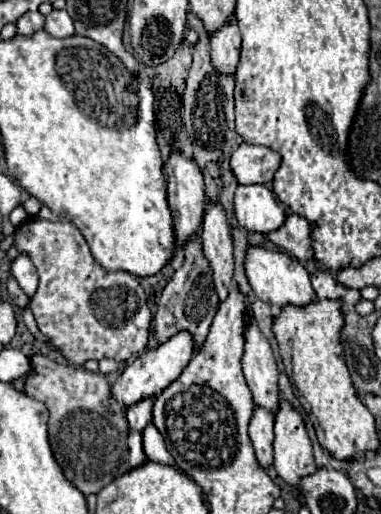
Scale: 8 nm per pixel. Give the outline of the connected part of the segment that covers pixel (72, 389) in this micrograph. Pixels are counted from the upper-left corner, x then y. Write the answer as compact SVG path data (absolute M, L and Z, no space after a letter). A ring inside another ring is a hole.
M41 354L33 356L31 364L37 374L27 378L25 392L47 406L53 454L65 476L83 494L97 494L109 480L147 460L141 446L141 434L129 428L123 408L109 400L109 384L103 374L63 366ZM107 406L113 408L113 414L107 412Z

